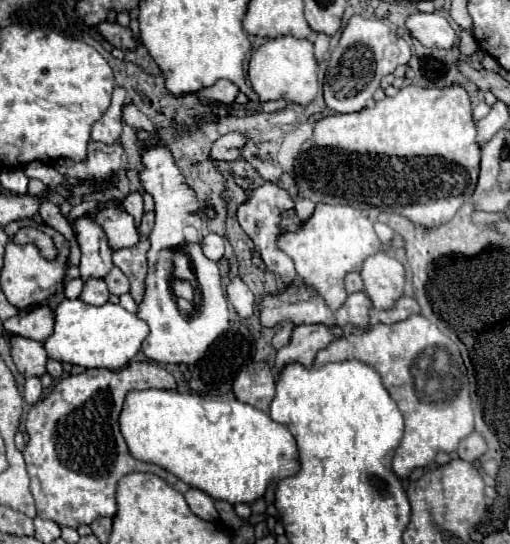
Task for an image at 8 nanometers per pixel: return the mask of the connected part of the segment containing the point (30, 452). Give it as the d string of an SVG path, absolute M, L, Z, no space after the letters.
M131 361L119 371L87 369L79 375L61 379L53 391L41 399L27 415L25 429L29 435L23 451L27 473L31 477L31 495L35 499L37 515L55 521L59 527L91 525L99 517L113 517L117 511L115 487L117 481L133 471L159 475L171 487L185 493L187 483L179 481L165 469L133 459L119 433L119 413L127 391L133 389L177 389L169 371L157 363Z

